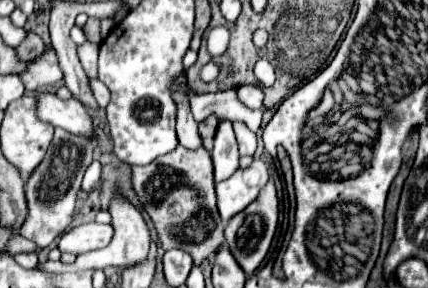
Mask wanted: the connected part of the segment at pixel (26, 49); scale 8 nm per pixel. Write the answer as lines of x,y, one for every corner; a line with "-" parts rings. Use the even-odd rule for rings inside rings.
28,31
26,39
16,47
16,57
20,61
32,61
42,53
42,49
44,49
44,41
34,31

